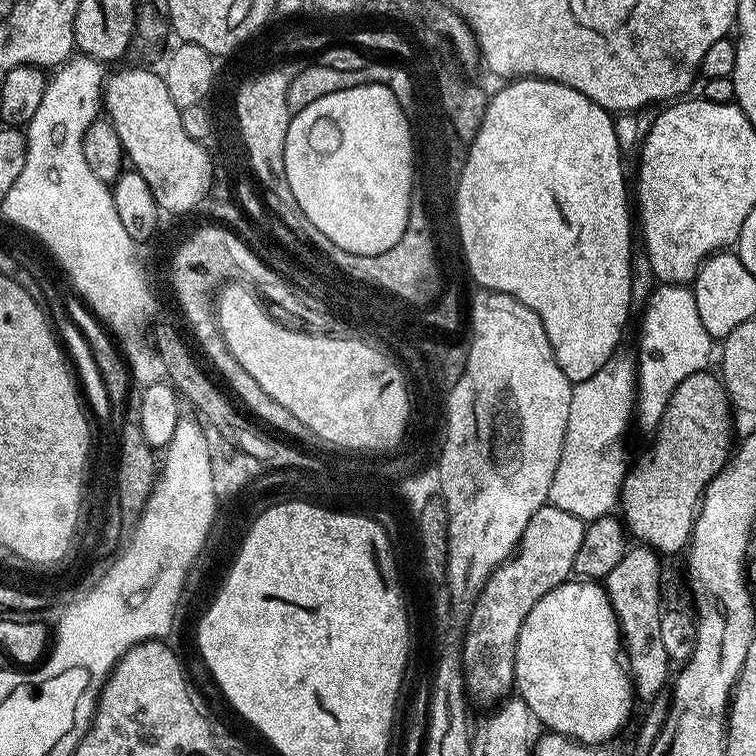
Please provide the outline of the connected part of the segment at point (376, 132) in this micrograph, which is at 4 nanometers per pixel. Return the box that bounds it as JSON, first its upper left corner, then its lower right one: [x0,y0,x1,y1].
[286,84,414,256]

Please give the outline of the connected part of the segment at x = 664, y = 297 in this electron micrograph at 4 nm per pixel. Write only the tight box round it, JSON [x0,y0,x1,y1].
[636,283,714,429]

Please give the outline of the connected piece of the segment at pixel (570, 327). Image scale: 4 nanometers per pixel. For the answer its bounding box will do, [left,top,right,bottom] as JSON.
[454,78,634,384]

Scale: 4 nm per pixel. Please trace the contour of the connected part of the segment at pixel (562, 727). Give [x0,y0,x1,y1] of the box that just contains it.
[514,578,634,746]

